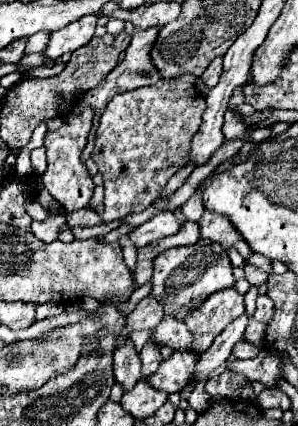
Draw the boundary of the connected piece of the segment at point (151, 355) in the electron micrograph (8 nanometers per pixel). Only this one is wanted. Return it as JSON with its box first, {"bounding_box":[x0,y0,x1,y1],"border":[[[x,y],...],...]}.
{"bounding_box":[139,343,161,379],"border":[[[145,343],[139,357],[141,357],[141,375],[143,375],[143,379],[149,379],[161,365],[161,353],[157,347]]]}

